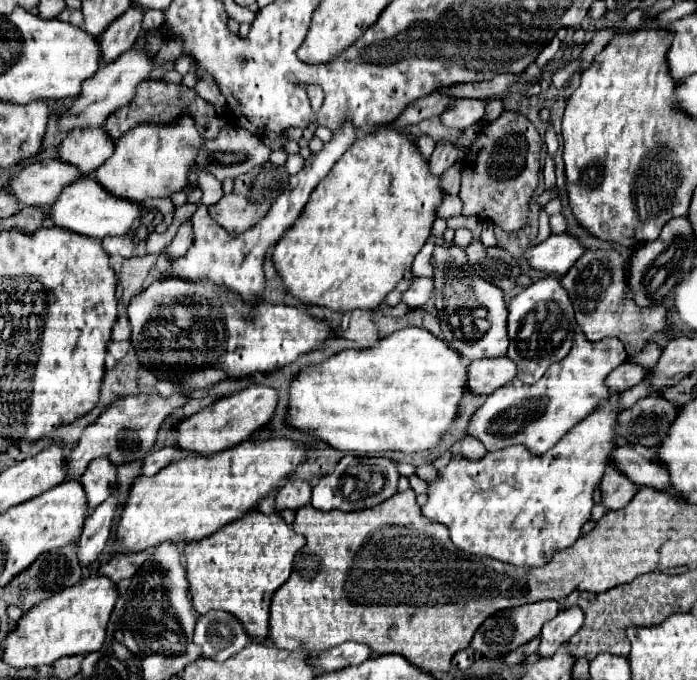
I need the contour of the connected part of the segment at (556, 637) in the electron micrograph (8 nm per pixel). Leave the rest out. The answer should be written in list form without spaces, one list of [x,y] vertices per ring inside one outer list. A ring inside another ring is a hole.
[[[568,607],[564,611],[560,611],[554,619],[550,619],[540,633],[540,649],[538,653],[542,657],[550,657],[554,655],[554,651],[566,643],[584,623],[584,611],[580,607]]]

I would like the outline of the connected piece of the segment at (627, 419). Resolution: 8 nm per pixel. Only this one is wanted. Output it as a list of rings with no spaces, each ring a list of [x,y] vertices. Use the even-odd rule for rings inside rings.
[[[650,395],[640,399],[634,407],[622,411],[618,417],[618,433],[632,445],[640,443],[650,449],[658,449],[668,435],[680,407],[662,395]]]

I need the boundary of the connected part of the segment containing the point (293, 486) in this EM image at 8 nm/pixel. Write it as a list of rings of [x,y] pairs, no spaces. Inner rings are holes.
[[[290,479],[276,493],[276,509],[298,509],[312,499],[312,487],[308,483],[292,483]]]

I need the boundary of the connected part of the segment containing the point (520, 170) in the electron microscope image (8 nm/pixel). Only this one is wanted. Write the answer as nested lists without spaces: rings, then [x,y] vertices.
[[[506,111],[500,119],[488,123],[478,137],[462,171],[460,199],[464,203],[462,215],[490,219],[504,231],[518,231],[528,221],[528,207],[532,193],[538,187],[542,137],[538,129],[520,113]]]

